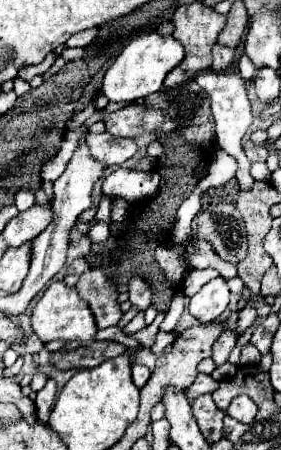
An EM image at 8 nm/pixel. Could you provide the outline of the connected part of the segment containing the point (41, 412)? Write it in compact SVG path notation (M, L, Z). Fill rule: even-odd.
M50 377L50 379L46 381L46 385L36 393L36 399L34 399L36 411L38 411L38 421L40 421L40 423L46 423L46 421L48 421L54 395L56 395L56 381Z

